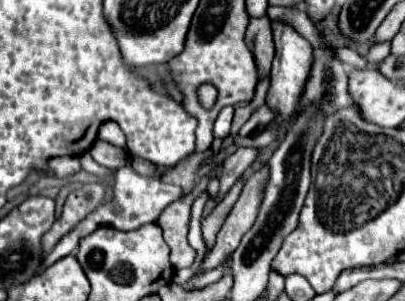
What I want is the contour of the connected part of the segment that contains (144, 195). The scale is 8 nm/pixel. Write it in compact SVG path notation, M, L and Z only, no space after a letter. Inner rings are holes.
M122 166L120 170L116 170L116 182L114 182L114 198L106 204L102 204L100 208L96 208L96 212L88 214L72 232L68 232L58 244L56 248L42 260L42 268L48 268L52 266L56 260L68 256L68 254L74 254L78 250L78 244L84 236L92 234L98 226L112 226L112 228L118 228L118 230L138 230L140 226L144 224L150 224L150 222L156 222L160 212L170 206L172 202L180 200L182 198L182 188L180 186L172 186L172 184L166 184L162 182L160 178L150 178L150 176L140 176L138 172L134 172L130 166Z

